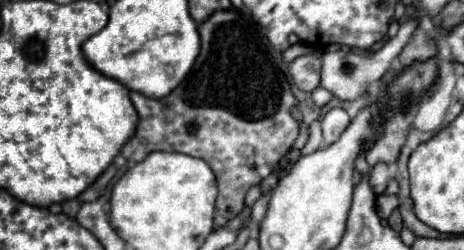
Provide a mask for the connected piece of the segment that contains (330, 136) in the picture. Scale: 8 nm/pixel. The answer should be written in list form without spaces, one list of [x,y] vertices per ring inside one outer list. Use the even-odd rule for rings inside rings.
[[[332,108],[326,112],[326,116],[322,118],[322,132],[324,132],[324,144],[330,146],[332,142],[336,142],[336,138],[340,138],[340,134],[348,128],[350,116],[344,108]]]

